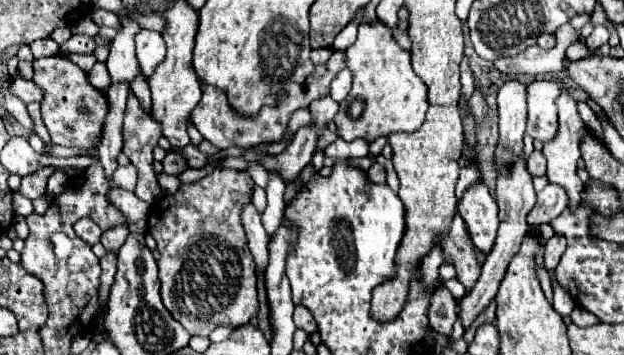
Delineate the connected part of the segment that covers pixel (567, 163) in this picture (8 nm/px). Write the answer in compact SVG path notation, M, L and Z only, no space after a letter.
M562 91L562 95L560 95L558 101L556 101L556 105L558 105L560 129L558 129L558 135L556 135L552 141L548 141L548 143L544 145L544 151L542 151L542 153L546 155L546 159L548 159L548 171L546 171L546 175L548 175L548 181L550 181L550 183L558 183L558 185L562 185L562 187L568 191L568 197L570 197L568 207L570 207L570 209L576 209L576 207L580 205L580 193L582 193L582 189L584 189L584 183L582 183L580 177L576 175L576 161L578 161L578 157L580 157L580 133L582 133L582 129L584 129L584 121L582 121L580 115L578 115L576 101L574 101L568 93Z

